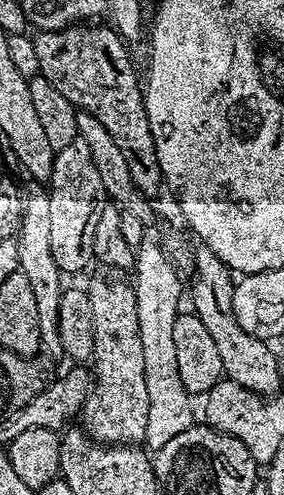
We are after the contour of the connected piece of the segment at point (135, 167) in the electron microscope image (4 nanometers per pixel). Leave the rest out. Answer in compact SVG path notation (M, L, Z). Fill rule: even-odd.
M81 24L83 34L77 34L87 52L37 52L37 58L43 58L39 65L40 75L55 74L57 92L61 92L61 96L65 96L65 100L72 102L82 113L92 114L101 120L101 125L125 155L133 184L137 184L143 195L152 196L159 189L164 189L165 183L143 103L145 90L140 75L139 78L135 75L131 58L127 55L128 43L119 37L117 31L107 24L92 25L95 24ZM51 54L55 54L55 62L51 62Z

